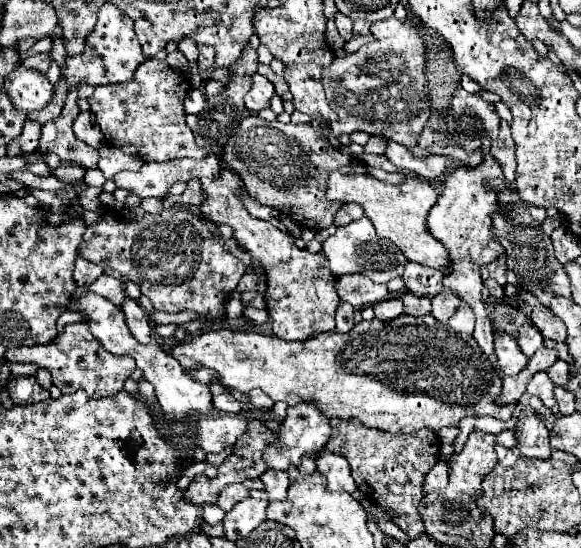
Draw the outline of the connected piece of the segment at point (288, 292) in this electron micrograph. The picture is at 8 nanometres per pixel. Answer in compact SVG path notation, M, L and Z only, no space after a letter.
M223 167L217 179L203 179L203 189L207 191L207 201L201 205L201 211L217 225L231 225L235 231L235 239L239 245L249 249L249 253L261 261L267 277L267 313L273 323L273 335L283 339L311 339L317 333L335 329L335 309L341 303L337 293L333 293L333 273L327 269L327 261L323 253L309 253L307 249L299 249L293 239L273 227L269 221L261 221L249 215L243 207L237 191L243 181L237 173L231 173L229 167Z

